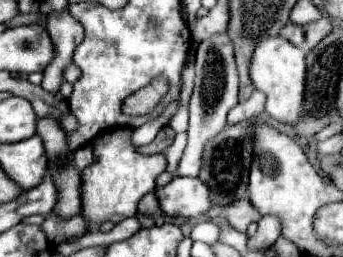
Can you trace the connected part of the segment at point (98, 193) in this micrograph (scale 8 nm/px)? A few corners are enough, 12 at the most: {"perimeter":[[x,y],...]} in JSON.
{"perimeter":[[131,128],[95,138],[83,176],[91,224],[137,214],[165,172],[163,154],[139,154]]}

